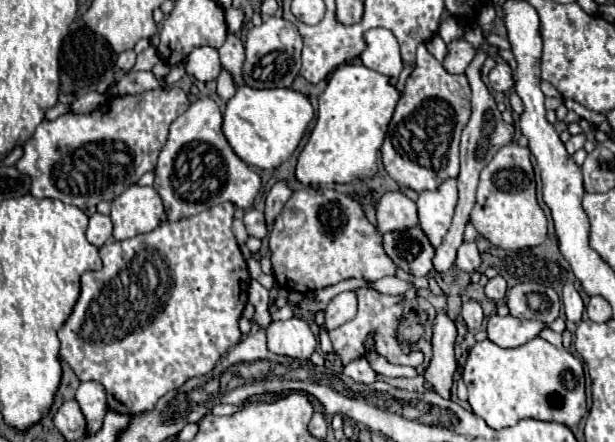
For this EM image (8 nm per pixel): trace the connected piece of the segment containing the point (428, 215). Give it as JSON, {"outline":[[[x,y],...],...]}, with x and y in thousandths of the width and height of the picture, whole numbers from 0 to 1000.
{"outline":[[[741,405],[722,410],[709,432],[686,432],[676,464],[683,514],[693,527],[699,554],[712,563],[732,518],[735,482],[741,468]]]}

